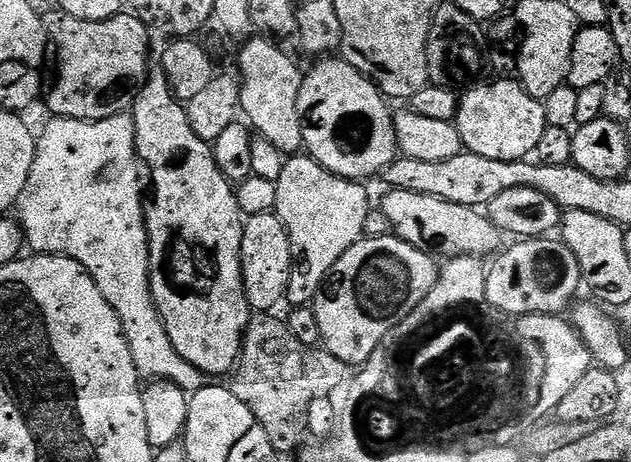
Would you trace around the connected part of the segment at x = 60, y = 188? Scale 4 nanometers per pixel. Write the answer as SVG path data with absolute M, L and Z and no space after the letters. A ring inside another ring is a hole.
M127 114L110 116L109 118L101 118L100 120L51 118L48 121L48 124L43 128L43 133L41 131L38 133L31 173L25 182L25 190L19 195L17 205L17 213L19 212L17 223L23 230L26 247L28 249L31 248L30 251L35 254L43 253L45 255L71 258L90 274L93 282L97 282L97 290L101 290L101 294L105 294L105 302L109 302L109 306L113 306L113 310L117 310L117 314L121 318L125 340L129 344L129 351L133 356L133 363L140 377L146 378L148 381L168 380L177 386L181 386L181 390L188 394L201 390L205 385L203 372L194 368L189 362L185 362L185 358L181 358L181 354L177 354L177 350L173 350L173 342L169 342L169 334L165 330L165 322L161 322L161 314L153 302L153 294L151 293L151 247L147 241L147 223L145 222L145 184L144 181L143 184L139 181L141 161L139 153L135 151L134 122L132 122L130 115Z

